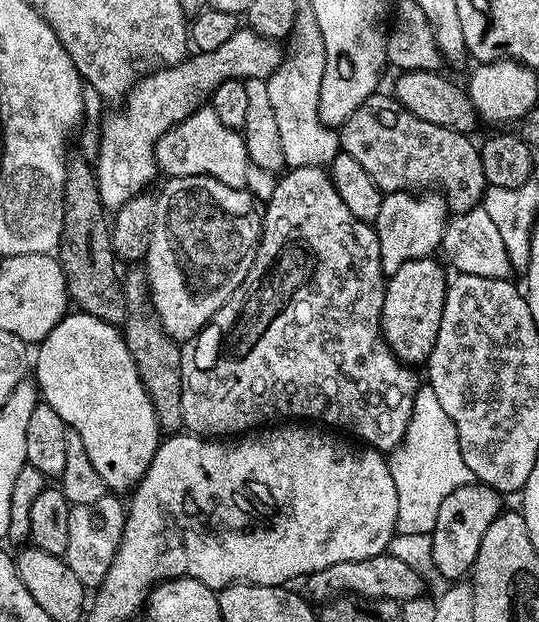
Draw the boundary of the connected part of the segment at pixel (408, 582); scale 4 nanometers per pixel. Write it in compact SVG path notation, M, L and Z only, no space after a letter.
M385 552L378 556L370 556L370 560L343 562L330 568L322 568L313 574L306 574L302 579L302 593L313 604L331 602L337 596L348 595L358 598L385 598L401 603L407 598L417 598L425 593L424 582L425 575L414 572L409 565Z

